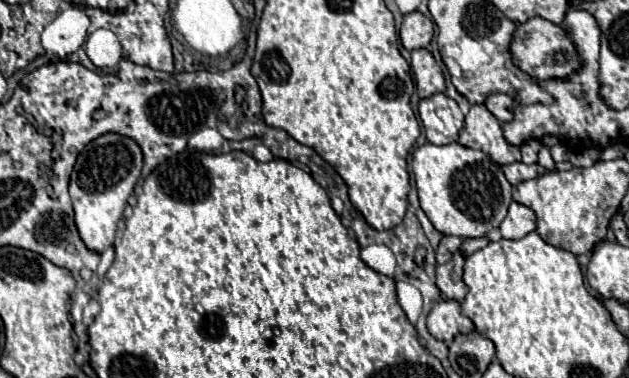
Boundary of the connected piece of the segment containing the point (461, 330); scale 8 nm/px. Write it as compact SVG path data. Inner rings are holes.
M443 298L433 306L427 318L427 328L429 332L443 342L451 342L457 334L467 334L475 326L473 322L461 314L461 306L457 300Z

